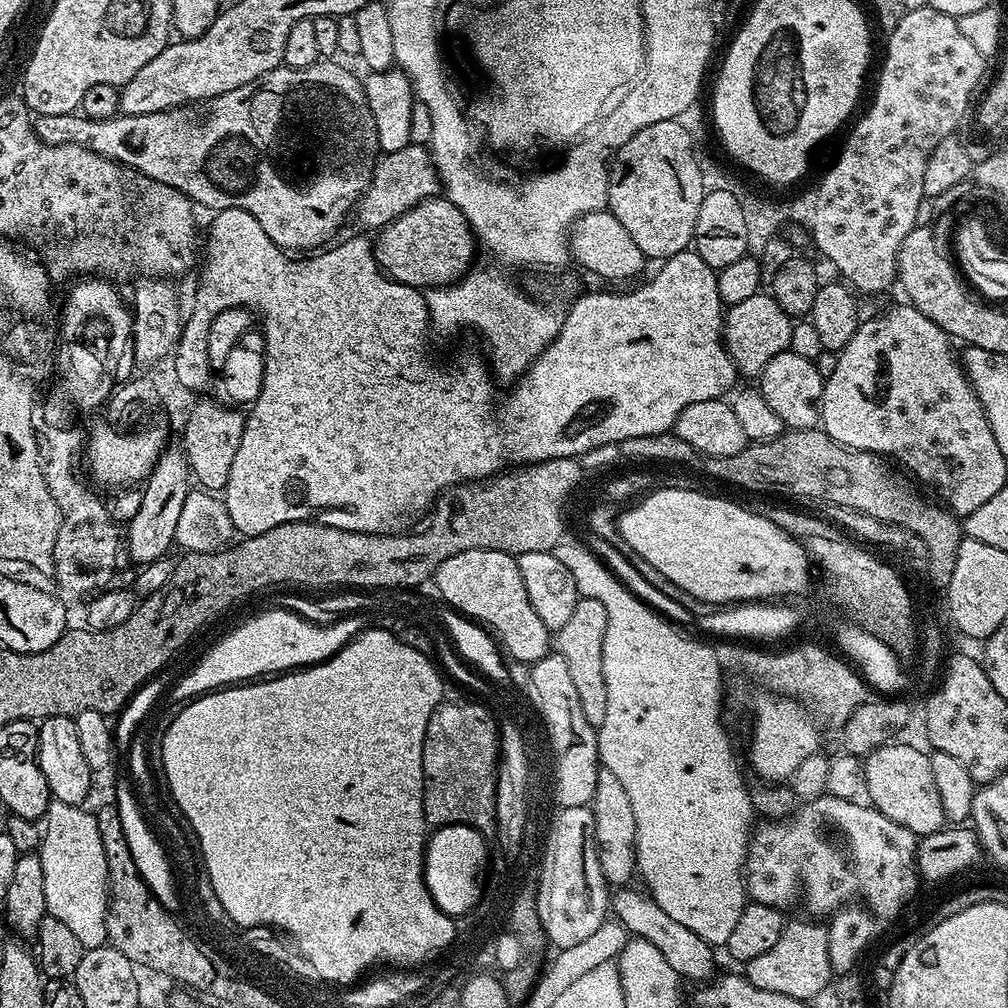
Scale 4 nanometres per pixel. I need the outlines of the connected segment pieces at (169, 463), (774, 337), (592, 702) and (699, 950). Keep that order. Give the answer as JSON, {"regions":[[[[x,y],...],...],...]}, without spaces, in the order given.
{"regions":[[[[165,447],[155,467],[148,474],[144,486],[140,505],[137,506],[128,528],[126,527],[126,556],[136,566],[165,559],[171,553],[168,551],[176,544],[178,517],[182,514],[182,505],[186,503],[186,494],[190,490],[190,469],[183,447]]],[[[757,294],[731,305],[724,314],[722,339],[737,373],[741,377],[759,377],[770,358],[778,358],[778,354],[789,351],[793,323],[793,317],[788,316],[782,306],[778,306],[771,294]]],[[[593,596],[581,598],[574,606],[572,617],[554,636],[555,651],[566,661],[566,667],[574,681],[582,715],[590,726],[600,729],[606,722],[606,674],[602,674],[602,642],[606,638],[606,606]]],[[[620,886],[610,896],[611,915],[623,926],[625,933],[650,942],[650,946],[657,948],[662,958],[666,958],[666,962],[670,962],[670,966],[674,966],[676,973],[685,981],[707,982],[713,979],[717,971],[713,945],[698,938],[692,930],[686,930],[682,922],[674,922],[674,918],[670,918],[670,914],[666,914],[666,910],[662,910],[662,906],[658,906],[651,896],[634,889],[632,886]]]]}

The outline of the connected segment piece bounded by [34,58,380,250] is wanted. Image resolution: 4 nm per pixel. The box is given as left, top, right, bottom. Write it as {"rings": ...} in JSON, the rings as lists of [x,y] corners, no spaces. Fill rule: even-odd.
{"rings":[[[324,58],[305,68],[281,66],[272,69],[269,73],[263,74],[260,78],[256,78],[236,90],[230,90],[229,93],[216,96],[214,99],[207,101],[203,105],[204,112],[195,112],[192,109],[195,107],[192,106],[181,106],[169,108],[168,111],[159,112],[158,114],[134,114],[133,116],[117,114],[108,117],[106,120],[97,120],[87,114],[77,114],[76,112],[36,116],[34,120],[36,137],[50,146],[73,144],[74,146],[82,146],[86,150],[94,150],[106,158],[115,160],[117,164],[125,164],[134,169],[134,171],[146,174],[166,186],[174,186],[174,190],[186,194],[193,205],[199,206],[201,209],[203,209],[202,207],[212,208],[211,211],[213,213],[221,212],[227,208],[246,210],[250,214],[254,214],[254,218],[258,218],[258,226],[262,226],[262,230],[266,230],[266,234],[270,234],[272,241],[282,249],[312,248],[308,250],[316,250],[321,246],[327,245],[333,239],[331,236],[343,226],[344,219],[347,216],[349,219],[354,205],[364,195],[364,190],[370,182],[372,171],[380,152],[376,127],[364,97],[364,85],[361,77],[359,75],[356,77],[350,69],[343,68],[340,64],[332,63],[336,62]]]}

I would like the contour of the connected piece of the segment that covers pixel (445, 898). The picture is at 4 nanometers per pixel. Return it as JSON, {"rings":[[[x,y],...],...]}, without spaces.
{"rings":[[[446,824],[433,832],[436,833],[433,836],[431,833],[424,853],[424,881],[434,902],[446,915],[467,917],[479,904],[485,889],[486,865],[490,860],[485,837],[468,824]]]}

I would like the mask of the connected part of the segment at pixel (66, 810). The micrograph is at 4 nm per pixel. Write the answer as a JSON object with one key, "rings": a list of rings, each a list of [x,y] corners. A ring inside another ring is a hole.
{"rings":[[[52,800],[42,824],[38,855],[42,862],[42,874],[46,874],[48,915],[63,922],[87,950],[108,943],[108,875],[98,822],[95,815],[86,809],[79,804]]]}

